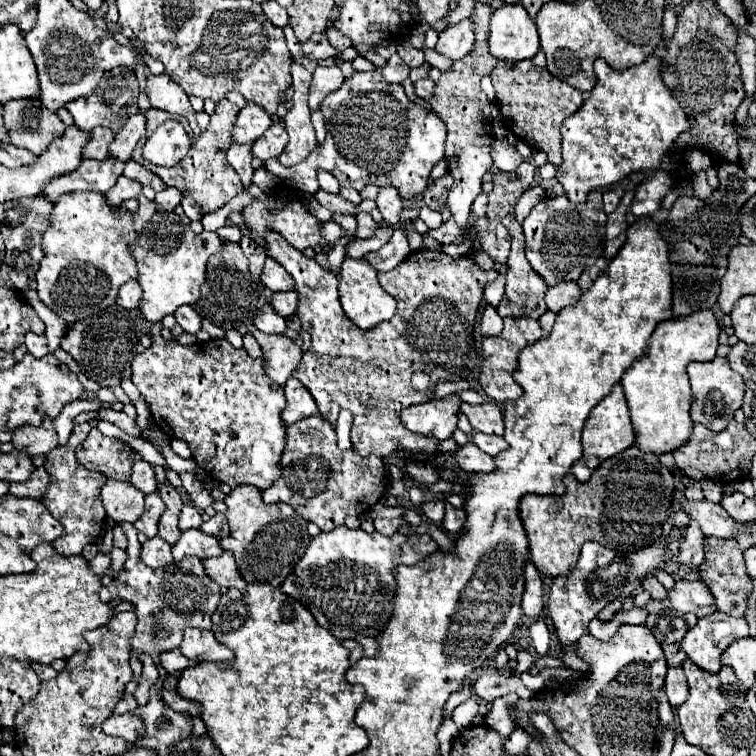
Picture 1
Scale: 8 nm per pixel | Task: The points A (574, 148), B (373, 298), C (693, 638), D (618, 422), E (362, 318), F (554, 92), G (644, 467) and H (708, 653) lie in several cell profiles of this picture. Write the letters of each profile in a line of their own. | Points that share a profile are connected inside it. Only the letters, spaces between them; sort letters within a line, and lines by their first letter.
A
B E
C H
D
F
G

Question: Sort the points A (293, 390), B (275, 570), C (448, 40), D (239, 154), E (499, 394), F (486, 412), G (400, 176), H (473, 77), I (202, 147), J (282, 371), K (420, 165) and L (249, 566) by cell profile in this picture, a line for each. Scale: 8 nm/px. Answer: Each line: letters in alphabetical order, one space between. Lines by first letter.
A
B L
C
D
E
F
G K
H
I
J

